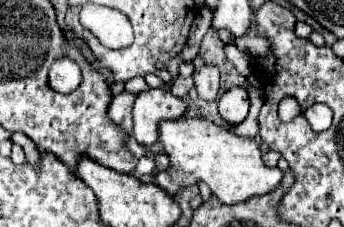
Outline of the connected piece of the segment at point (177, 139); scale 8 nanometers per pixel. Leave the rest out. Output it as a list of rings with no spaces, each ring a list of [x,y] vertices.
[[[180,117],[174,121],[162,121],[160,143],[172,161],[170,183],[166,187],[170,195],[176,195],[184,187],[204,181],[212,195],[216,195],[222,203],[234,205],[270,193],[282,179],[282,171],[278,167],[268,167],[264,163],[262,151],[254,139],[244,139],[222,125],[212,123],[210,119]]]

